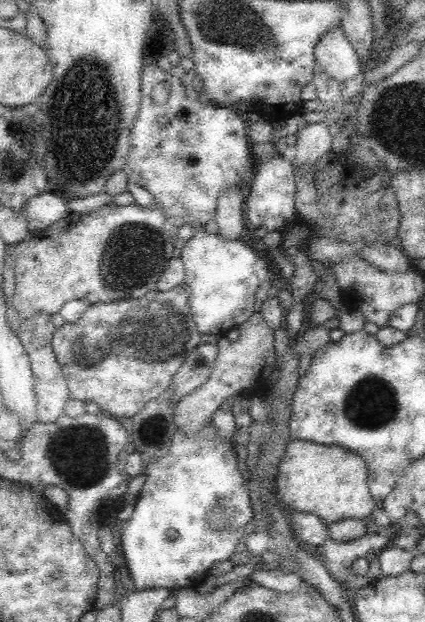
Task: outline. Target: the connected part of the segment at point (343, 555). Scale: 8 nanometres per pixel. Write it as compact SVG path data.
M373 529L369 534L364 535L362 538L357 538L354 540L349 540L348 542L336 542L332 539L328 539L322 544L321 561L326 565L329 573L338 581L344 585L348 585L349 588L353 588L350 578L346 576L348 574L348 568L351 568L352 563L358 560L360 557L365 557L369 552L379 553L380 550L391 542L393 537L387 536L385 534L376 533Z

